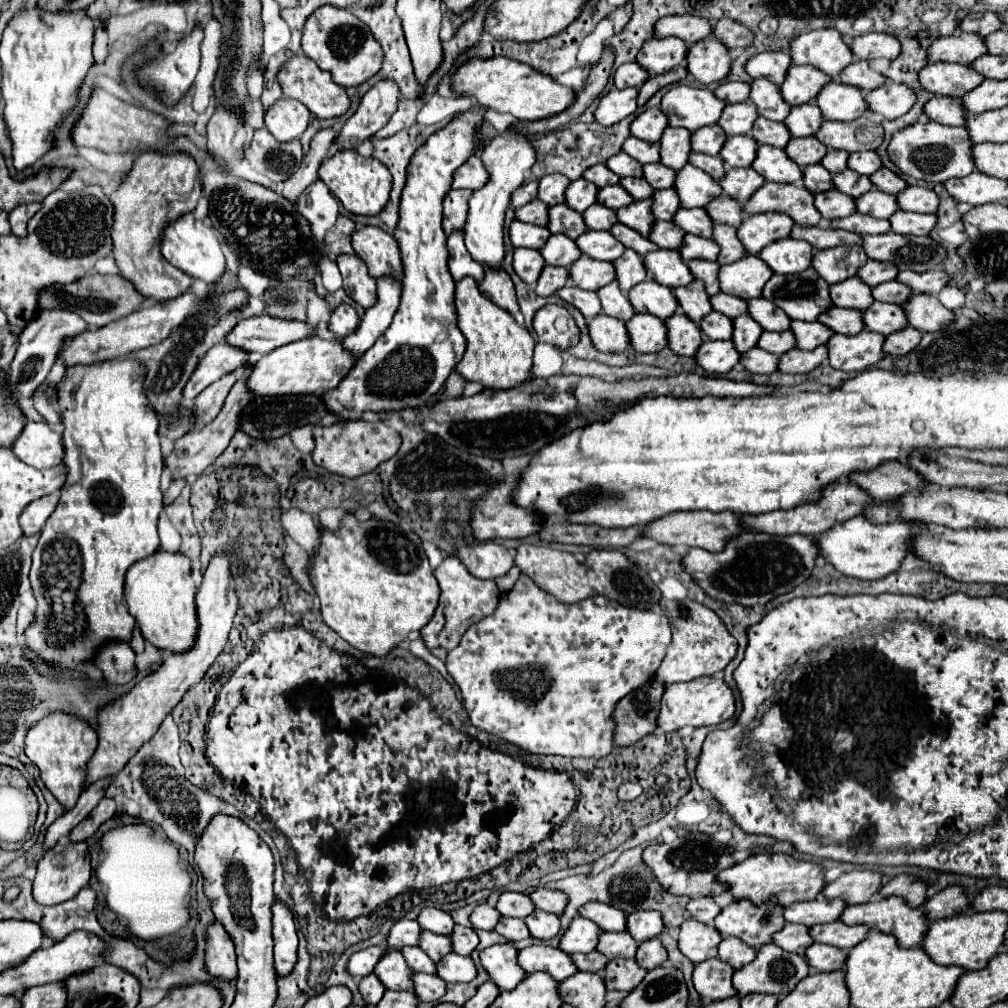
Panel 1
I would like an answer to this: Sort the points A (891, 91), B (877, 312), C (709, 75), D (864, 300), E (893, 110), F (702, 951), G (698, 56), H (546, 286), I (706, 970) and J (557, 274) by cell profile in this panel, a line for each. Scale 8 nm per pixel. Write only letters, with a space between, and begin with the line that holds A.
A E
B
C G
D
F
H J
I

